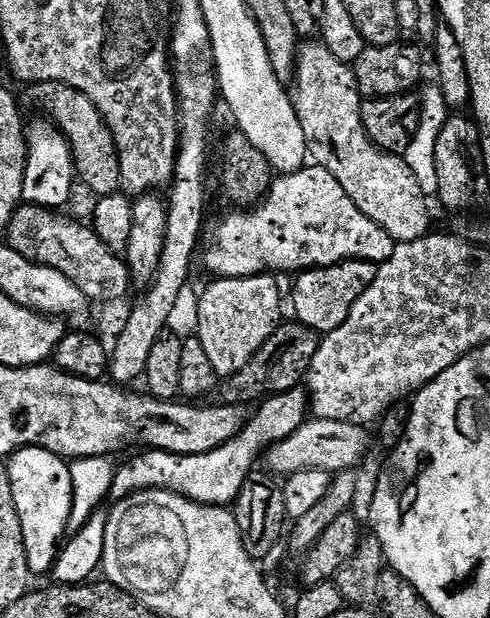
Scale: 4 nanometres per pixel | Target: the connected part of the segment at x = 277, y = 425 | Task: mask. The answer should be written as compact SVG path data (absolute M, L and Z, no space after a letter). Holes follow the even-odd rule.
M301 385L283 391L277 395L267 396L255 408L256 413L245 422L238 434L210 453L197 455L175 455L169 451L144 449L133 457L129 463L115 468L111 498L124 499L141 489L154 491L174 491L185 495L196 503L205 503L211 507L228 507L235 504L240 491L250 476L257 470L256 462L278 441L286 441L310 418L310 396L307 386ZM257 410L257 411L256 411ZM256 467L256 468L255 468Z

